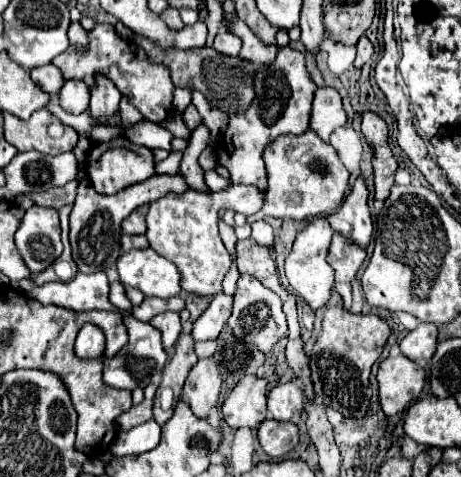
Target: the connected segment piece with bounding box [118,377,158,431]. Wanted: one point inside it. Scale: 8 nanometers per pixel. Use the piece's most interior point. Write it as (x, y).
(138, 414)

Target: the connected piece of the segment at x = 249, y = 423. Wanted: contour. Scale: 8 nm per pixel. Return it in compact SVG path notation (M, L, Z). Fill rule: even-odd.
M256 375L242 377L238 385L226 395L222 403L222 415L224 421L234 427L250 427L256 429L268 415L266 415L266 379L260 379Z

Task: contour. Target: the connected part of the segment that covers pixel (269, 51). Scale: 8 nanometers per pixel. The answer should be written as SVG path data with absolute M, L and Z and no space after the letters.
M236 17L236 21L232 23L232 33L238 35L242 39L242 51L238 55L242 55L242 59L260 65L260 63L272 63L276 57L276 47L266 47L262 45L262 41L248 29L248 25Z

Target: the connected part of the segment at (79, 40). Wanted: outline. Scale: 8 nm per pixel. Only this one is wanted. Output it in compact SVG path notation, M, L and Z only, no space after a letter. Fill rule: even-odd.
M72 21L70 23L68 38L74 45L84 45L86 43L86 31L82 29L82 25L78 21Z

